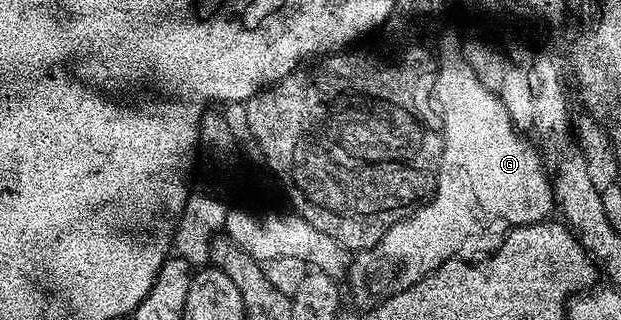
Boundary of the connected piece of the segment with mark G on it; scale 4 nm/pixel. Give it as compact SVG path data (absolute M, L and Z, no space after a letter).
M446 44L446 64L436 64L434 98L442 121L442 164L438 167L438 189L433 200L388 229L375 248L353 257L348 283L366 296L389 298L408 290L408 286L416 286L416 282L432 274L441 264L455 259L462 246L473 238L474 226L478 224L484 228L498 223L505 226L536 224L545 221L550 211L555 211L552 176L542 165L543 153L514 127L504 102L488 90L484 82L474 84L477 74L470 76L472 66L466 68L468 62L462 64L463 61L454 56L454 44Z

